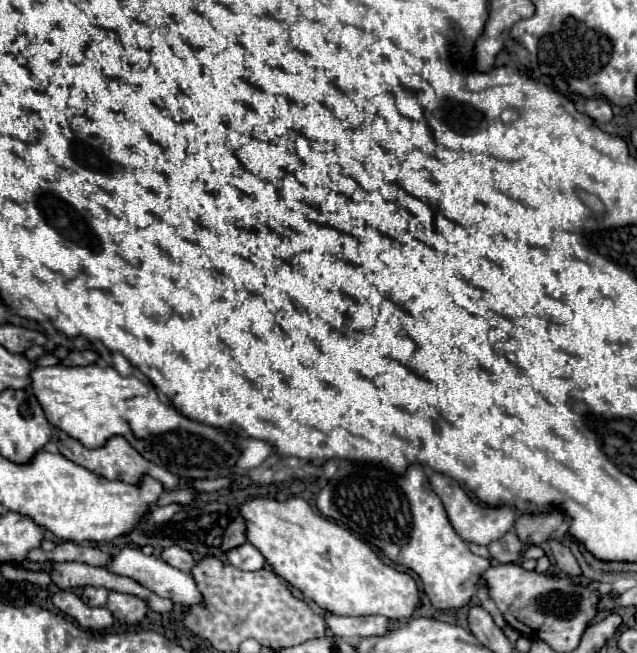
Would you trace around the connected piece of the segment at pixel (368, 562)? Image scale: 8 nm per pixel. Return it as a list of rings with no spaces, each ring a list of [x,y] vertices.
[[[270,498],[250,500],[240,508],[240,512],[246,520],[248,542],[264,554],[266,562],[280,578],[298,588],[304,594],[304,598],[316,602],[322,610],[328,610],[336,616],[382,614],[392,620],[408,620],[420,606],[418,584],[410,574],[384,564],[366,542],[362,542],[348,530],[340,528],[338,524],[330,522],[328,518],[314,514],[304,498],[290,498],[286,502],[276,502]]]

